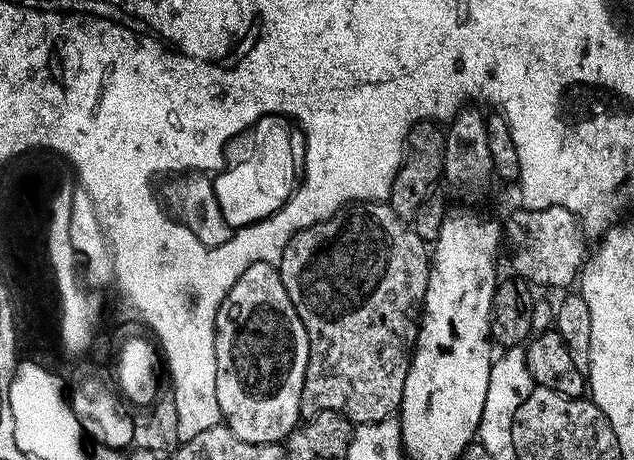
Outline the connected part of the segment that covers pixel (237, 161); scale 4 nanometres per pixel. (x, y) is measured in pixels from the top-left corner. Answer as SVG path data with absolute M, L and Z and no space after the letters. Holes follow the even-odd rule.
M262 110L257 114L262 120L260 124L244 128L242 134L235 136L231 145L226 148L227 159L232 160L225 168L215 172L206 170L208 188L216 192L218 212L221 218L232 224L233 240L237 233L246 228L252 228L260 220L269 218L271 214L281 210L286 205L284 194L290 199L294 196L294 189L298 186L298 180L292 180L292 164L300 156L308 156L310 145L309 135L302 132L298 138L286 138L286 124L284 116L272 114L272 111ZM278 148L278 152L276 152ZM288 184L292 188L288 188Z

